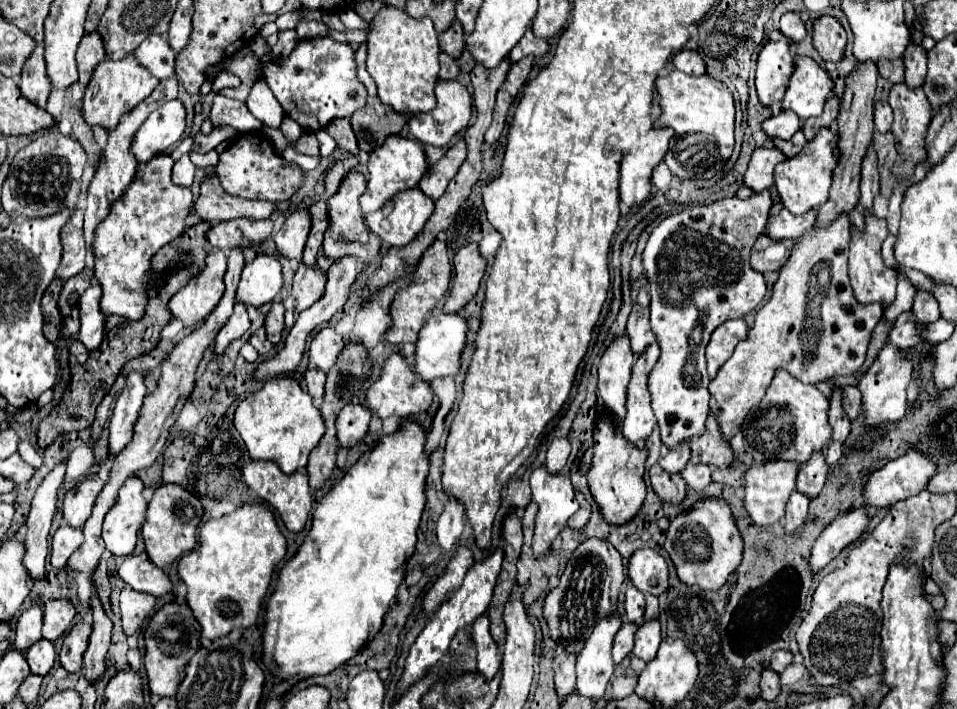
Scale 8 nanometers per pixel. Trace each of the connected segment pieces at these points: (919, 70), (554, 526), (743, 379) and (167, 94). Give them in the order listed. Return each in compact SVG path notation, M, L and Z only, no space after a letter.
M910 40L906 52L904 52L904 64L906 64L906 82L912 86L920 86L926 70L928 70L928 56L926 56L926 48L922 44L916 44L914 40Z
M538 468L538 470L532 472L530 486L532 486L532 500L538 504L532 548L534 548L536 556L544 556L544 554L550 552L552 542L562 532L562 528L566 526L568 518L578 510L578 502L574 498L574 490L572 490L572 484L570 484L568 476L562 476L562 474L552 476L552 474L546 472L546 468Z
M842 214L836 222L832 222L824 230L804 232L802 238L794 244L788 262L780 268L780 276L772 286L774 290L772 290L770 302L758 310L756 324L754 328L748 330L748 338L736 346L734 354L726 360L726 364L718 370L718 376L710 382L710 394L712 394L710 410L712 414L718 416L720 428L726 440L734 436L736 428L744 422L750 408L762 400L778 368L786 370L788 374L792 374L804 384L830 380L836 374L852 376L862 368L866 360L866 350L870 344L870 334L882 318L882 306L880 304L860 306L852 296L852 286L848 284L850 238L852 238L850 222L848 222L848 216Z
M168 78L162 80L156 90L152 92L152 96L148 96L148 100L144 100L142 104L138 104L132 112L128 112L126 116L122 116L120 124L116 130L112 130L112 134L108 136L108 146L104 148L102 156L106 158L106 162L102 162L94 174L94 180L88 186L88 206L86 206L86 216L84 216L84 240L86 240L86 248L92 252L92 240L96 234L96 228L100 224L100 220L104 220L104 216L108 216L108 212L112 210L112 202L120 200L120 196L126 192L128 184L132 182L134 174L136 174L136 160L132 158L132 154L128 152L128 146L134 138L134 134L138 132L138 128L142 126L142 122L148 118L150 112L158 110L160 106L164 106L168 100L176 98L178 94L178 80L176 78Z

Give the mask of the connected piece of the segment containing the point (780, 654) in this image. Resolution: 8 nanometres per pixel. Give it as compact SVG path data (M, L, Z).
M778 650L778 652L774 652L774 654L772 654L770 668L772 668L774 672L782 674L782 672L784 672L784 668L786 668L788 664L792 664L792 652L788 652L788 650Z

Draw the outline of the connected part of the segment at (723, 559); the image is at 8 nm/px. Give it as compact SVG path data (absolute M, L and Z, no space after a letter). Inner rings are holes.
M704 498L704 500L698 500L690 510L680 512L670 522L670 528L666 532L664 550L668 552L670 560L674 562L676 572L678 572L678 578L684 584L688 584L688 586L698 584L702 590L718 590L718 588L722 588L724 582L726 582L726 578L734 572L734 568L742 560L742 536L738 532L738 526L736 526L736 520L734 520L734 514L732 514L730 506L724 500L720 500L720 498Z

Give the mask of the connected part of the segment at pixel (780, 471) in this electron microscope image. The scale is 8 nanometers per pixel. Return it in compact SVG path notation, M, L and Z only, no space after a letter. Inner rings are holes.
M784 460L750 466L750 470L746 472L746 478L744 478L744 490L746 490L744 506L756 524L768 526L768 524L778 522L780 518L784 518L784 508L786 508L788 496L796 488L796 472L798 472L798 464L784 462Z

